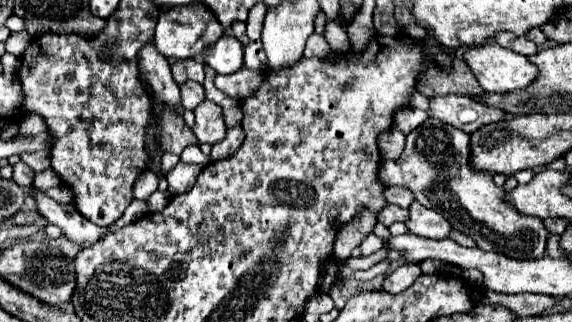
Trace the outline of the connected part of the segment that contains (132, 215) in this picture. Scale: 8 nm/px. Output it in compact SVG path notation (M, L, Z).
M134 199L125 210L124 214L109 227L110 232L114 232L125 225L139 220L146 214L147 204L141 200Z

